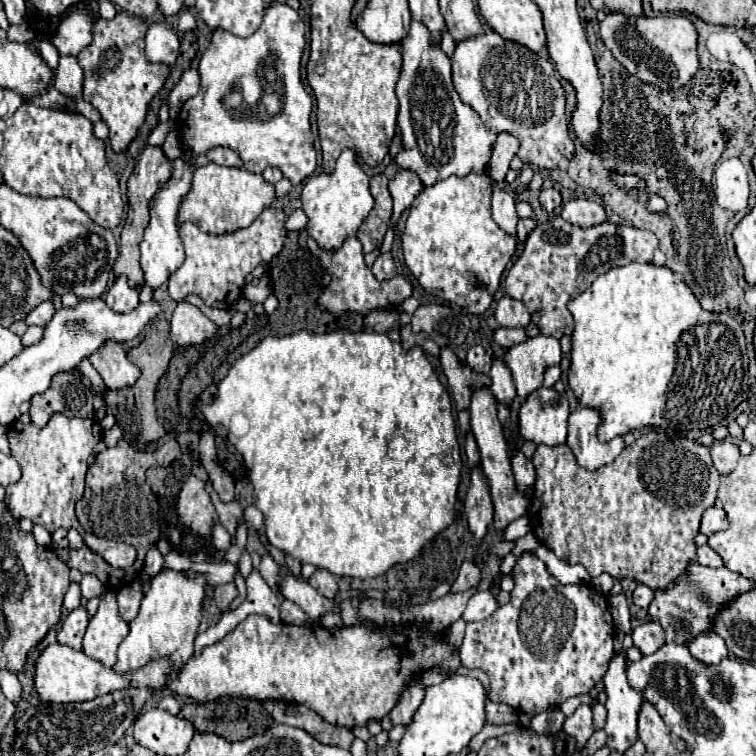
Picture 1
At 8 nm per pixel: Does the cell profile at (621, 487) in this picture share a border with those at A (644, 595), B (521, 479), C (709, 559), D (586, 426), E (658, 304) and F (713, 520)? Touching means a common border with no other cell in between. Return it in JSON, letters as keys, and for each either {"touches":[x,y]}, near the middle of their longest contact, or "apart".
{"A":{"touches":[647,585]},"B":{"touches":[534,470]},"C":{"touches":[696,554]},"D":{"touches":[589,468]},"E":{"touches":[654,428]},"F":{"touches":[701,516]}}

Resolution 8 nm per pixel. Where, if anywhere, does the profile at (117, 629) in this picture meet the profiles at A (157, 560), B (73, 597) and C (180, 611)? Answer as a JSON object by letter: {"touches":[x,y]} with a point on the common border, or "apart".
{"A":"apart","B":"apart","C":{"touches":[120,644]}}

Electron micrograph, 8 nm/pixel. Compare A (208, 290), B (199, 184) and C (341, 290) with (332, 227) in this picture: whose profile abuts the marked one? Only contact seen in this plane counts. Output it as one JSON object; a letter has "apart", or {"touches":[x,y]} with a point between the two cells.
{"A":"apart","B":"apart","C":{"touches":[323,246]}}

